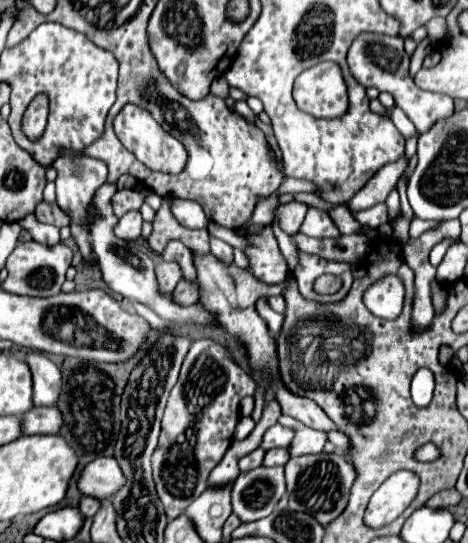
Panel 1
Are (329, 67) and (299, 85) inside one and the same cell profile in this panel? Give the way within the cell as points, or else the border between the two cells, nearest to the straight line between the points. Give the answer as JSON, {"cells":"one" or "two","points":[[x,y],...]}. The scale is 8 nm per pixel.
{"cells":"one","points":[[314,71]]}

